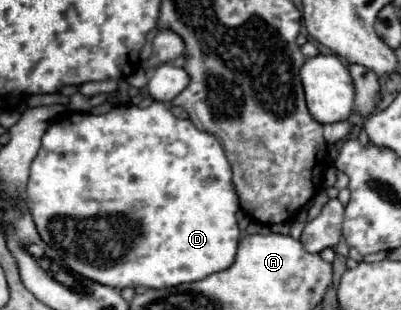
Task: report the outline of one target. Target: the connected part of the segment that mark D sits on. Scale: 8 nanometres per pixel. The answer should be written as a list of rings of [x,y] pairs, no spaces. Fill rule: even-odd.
[[[153,102],[149,108],[139,108],[135,104],[119,104],[113,106],[107,114],[95,116],[95,114],[69,114],[63,120],[49,126],[41,140],[41,148],[37,158],[31,164],[29,182],[25,188],[25,200],[27,208],[33,216],[33,222],[43,238],[45,244],[49,244],[63,262],[77,274],[111,286],[111,288],[165,288],[165,286],[179,286],[187,282],[201,280],[209,274],[215,274],[217,270],[227,270],[233,264],[233,258],[237,254],[237,242],[241,240],[239,224],[237,224],[237,210],[239,210],[239,194],[233,186],[233,170],[229,166],[229,160],[217,142],[213,134],[207,134],[203,130],[197,130],[191,120],[175,118],[169,108],[163,102]]]

